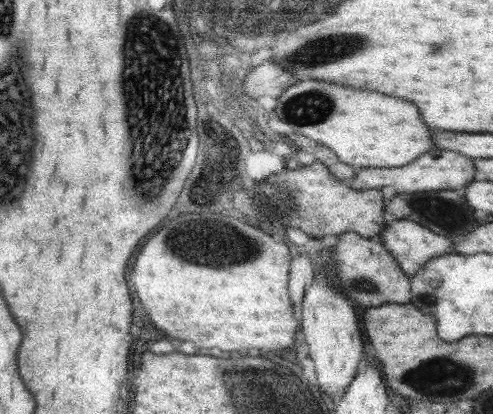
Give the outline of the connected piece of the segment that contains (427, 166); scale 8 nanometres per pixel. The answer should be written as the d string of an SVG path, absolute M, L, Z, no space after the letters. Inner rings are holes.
M434 148L432 152L422 154L422 158L416 158L412 162L396 168L361 167L348 185L356 190L379 189L389 186L394 187L394 190L399 193L456 190L465 188L474 181L474 174L476 174L476 168L474 168L473 158L462 156L452 150Z

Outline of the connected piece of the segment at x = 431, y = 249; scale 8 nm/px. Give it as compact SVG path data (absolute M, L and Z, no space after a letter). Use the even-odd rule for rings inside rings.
M389 219L377 238L410 277L428 260L455 253L448 238L412 220Z

